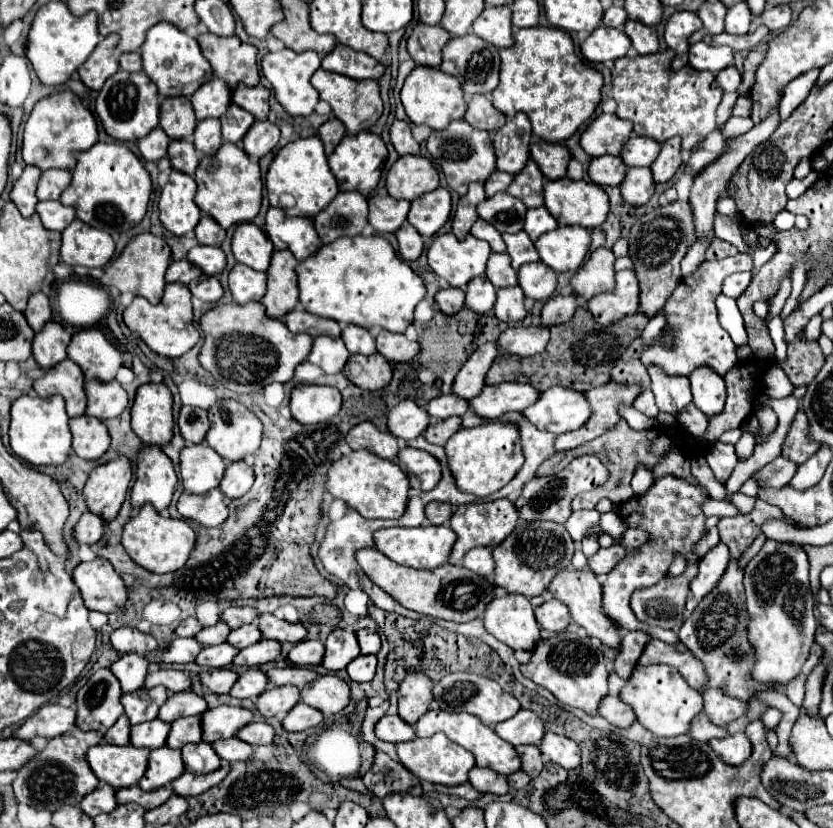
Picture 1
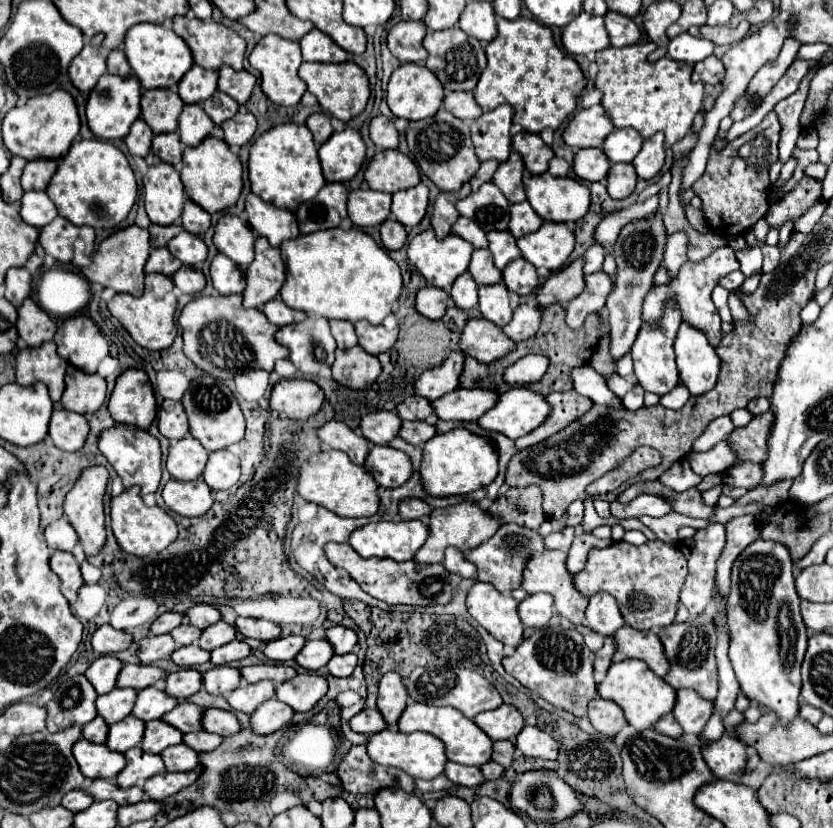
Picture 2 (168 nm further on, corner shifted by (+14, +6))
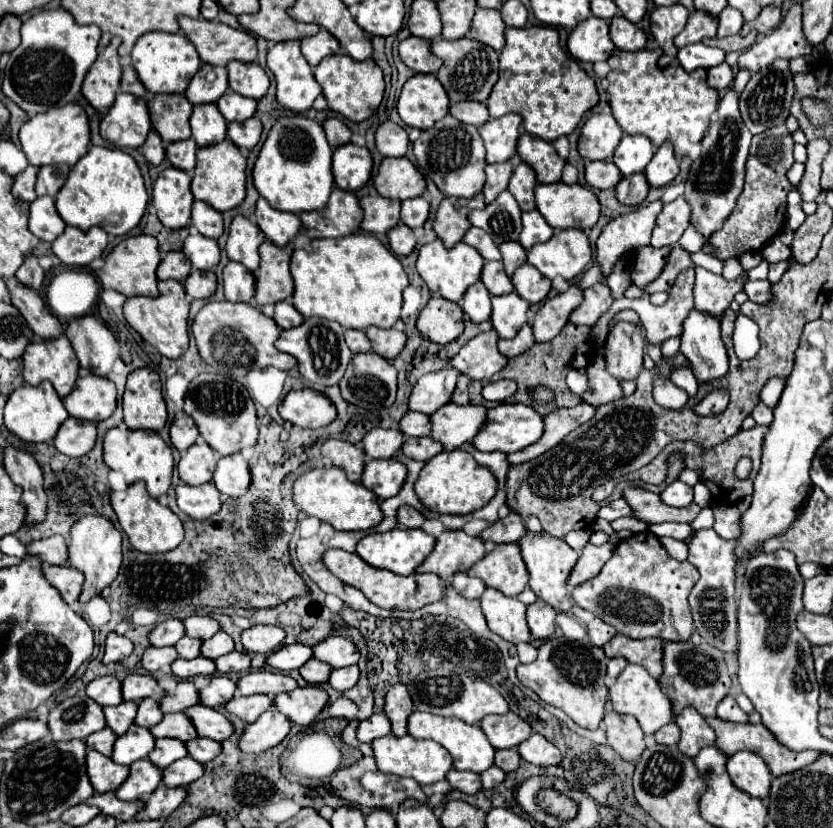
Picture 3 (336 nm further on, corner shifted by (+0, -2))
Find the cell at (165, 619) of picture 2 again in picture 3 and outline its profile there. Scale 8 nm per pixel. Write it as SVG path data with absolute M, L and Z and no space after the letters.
M169 619L169 621L163 621L159 623L151 635L149 635L149 641L151 645L155 647L174 646L181 637L185 635L185 627L179 619Z

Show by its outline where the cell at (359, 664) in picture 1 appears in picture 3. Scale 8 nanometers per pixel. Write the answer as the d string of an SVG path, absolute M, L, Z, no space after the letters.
M351 665L351 667L343 667L343 669L335 669L329 677L329 685L335 687L337 691L347 691L351 689L355 683L359 681L359 667Z

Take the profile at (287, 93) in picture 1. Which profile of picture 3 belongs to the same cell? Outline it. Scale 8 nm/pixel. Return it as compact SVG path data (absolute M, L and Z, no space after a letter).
M299 41L275 43L267 53L267 67L277 81L277 101L303 113L311 109L313 101L321 95L321 85L315 81L313 69L301 55Z

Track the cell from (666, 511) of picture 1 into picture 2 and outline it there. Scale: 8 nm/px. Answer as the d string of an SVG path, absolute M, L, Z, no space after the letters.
M597 593L589 599L589 605L585 609L587 627L603 637L611 637L625 621L621 619L617 601L609 593Z

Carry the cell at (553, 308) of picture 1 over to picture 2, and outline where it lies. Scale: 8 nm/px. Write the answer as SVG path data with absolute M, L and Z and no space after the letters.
M519 305L513 311L511 323L503 327L503 333L511 341L519 343L519 341L533 337L539 329L539 323L541 323L541 309L537 309L537 305Z

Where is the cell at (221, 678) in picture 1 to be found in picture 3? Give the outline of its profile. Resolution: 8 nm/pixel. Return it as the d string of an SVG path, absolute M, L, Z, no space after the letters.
M179 681L173 693L167 693L161 699L163 713L177 713L185 711L193 705L199 705L199 689L193 685L193 681Z

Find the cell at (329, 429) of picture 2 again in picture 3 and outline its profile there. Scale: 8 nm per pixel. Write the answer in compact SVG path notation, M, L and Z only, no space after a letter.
M327 439L321 451L323 451L323 457L331 459L333 465L343 467L351 481L361 481L365 461L367 461L367 455L363 453L361 445L353 445L343 439Z

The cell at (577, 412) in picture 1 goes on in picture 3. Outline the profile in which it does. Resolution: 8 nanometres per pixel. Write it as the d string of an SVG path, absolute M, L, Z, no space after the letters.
M501 403L493 409L489 409L487 423L483 429L475 435L473 445L479 451L503 451L503 453L515 453L521 451L527 445L533 445L537 439L541 439L545 431L543 425L543 415L539 415L533 407L523 405L523 403Z

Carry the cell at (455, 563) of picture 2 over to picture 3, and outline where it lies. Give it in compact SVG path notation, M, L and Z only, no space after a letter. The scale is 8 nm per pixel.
M461 571L453 575L451 585L457 589L457 593L459 593L459 595L469 597L469 599L479 599L479 597L483 595L483 591L487 589L487 585L485 585L481 579L469 577L467 573L461 573Z

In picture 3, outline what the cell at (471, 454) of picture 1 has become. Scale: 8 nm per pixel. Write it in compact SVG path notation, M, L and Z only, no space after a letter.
M463 449L441 451L425 463L419 481L415 483L415 493L419 493L419 499L431 511L461 515L481 509L497 493L497 477L491 473L491 469L479 465L473 455Z

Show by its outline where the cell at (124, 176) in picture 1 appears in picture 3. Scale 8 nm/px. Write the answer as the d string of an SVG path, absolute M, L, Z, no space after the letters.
M91 145L87 155L71 169L63 191L57 195L57 211L67 225L89 231L91 227L101 227L109 235L127 235L139 225L149 195L143 183L143 175L135 159L119 149L95 147Z

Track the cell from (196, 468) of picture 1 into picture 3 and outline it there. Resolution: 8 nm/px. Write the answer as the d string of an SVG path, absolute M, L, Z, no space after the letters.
M199 441L199 443L191 445L187 449L187 453L181 457L181 461L177 463L179 477L187 485L209 483L213 479L217 459L219 459L219 455L215 455L215 451L207 443Z

